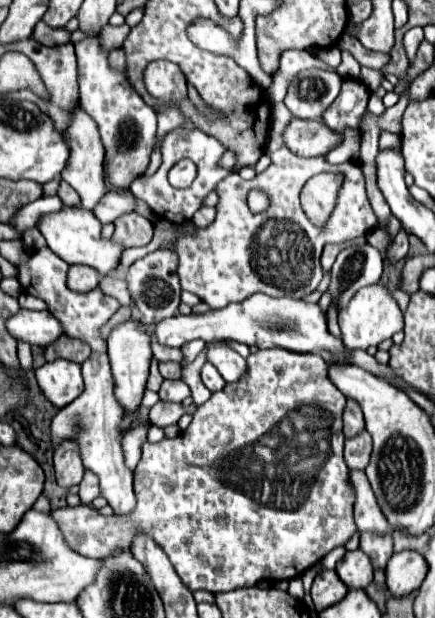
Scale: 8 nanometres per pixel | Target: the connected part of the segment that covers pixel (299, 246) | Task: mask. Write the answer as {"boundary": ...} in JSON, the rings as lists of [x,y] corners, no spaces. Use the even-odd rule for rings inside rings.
{"boundary":[[[276,105],[272,107],[272,129],[270,129],[270,141],[268,141],[268,147],[266,147],[266,153],[270,153],[270,167],[262,173],[256,175],[256,179],[252,181],[244,181],[240,175],[232,173],[228,175],[226,179],[222,179],[214,191],[218,193],[218,203],[216,203],[216,221],[206,227],[206,229],[196,229],[196,235],[194,237],[188,237],[182,233],[180,229],[180,239],[168,247],[168,249],[174,249],[180,257],[180,263],[178,263],[178,275],[180,275],[180,285],[182,289],[198,295],[204,303],[208,303],[212,309],[222,309],[226,307],[228,303],[234,303],[234,301],[244,301],[246,297],[254,295],[254,293],[266,293],[270,297],[306,297],[310,295],[312,291],[316,291],[318,283],[322,281],[322,267],[320,267],[320,255],[322,255],[322,249],[326,243],[342,243],[342,241],[350,241],[350,239],[356,239],[360,235],[366,235],[372,227],[378,227],[378,217],[376,213],[372,211],[370,207],[370,201],[366,197],[366,185],[364,185],[364,175],[362,175],[362,169],[358,163],[340,163],[340,165],[332,165],[326,161],[326,157],[298,157],[294,155],[282,135],[284,135],[284,129],[288,127],[292,115],[290,111],[286,109],[286,105]],[[324,171],[338,171],[338,173],[344,173],[344,185],[340,189],[340,197],[338,197],[338,205],[334,209],[334,213],[330,215],[328,223],[324,227],[314,227],[306,215],[302,213],[300,209],[300,191],[304,187],[304,183],[310,179],[310,175],[314,173],[324,173]],[[252,189],[258,189],[258,191],[264,191],[266,197],[270,199],[270,205],[266,211],[262,213],[250,213],[248,209],[248,193]]]}

